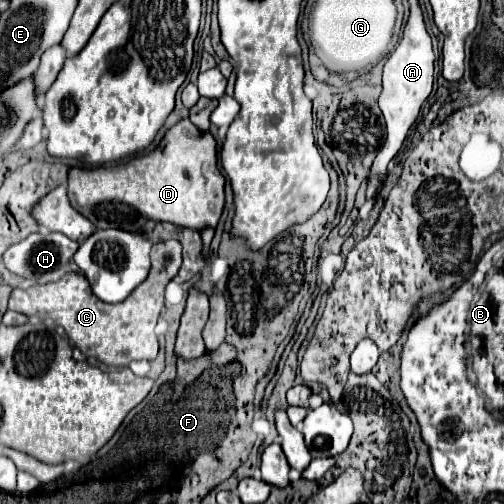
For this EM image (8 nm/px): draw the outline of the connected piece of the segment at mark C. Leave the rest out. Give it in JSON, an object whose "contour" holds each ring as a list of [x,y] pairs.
{"contour":[[[167,240],[153,244],[150,252],[151,272],[143,284],[139,284],[127,300],[119,304],[101,302],[87,278],[83,274],[67,274],[57,282],[33,286],[27,290],[13,290],[9,298],[9,308],[25,316],[51,318],[55,324],[63,326],[73,344],[87,358],[97,358],[107,366],[125,368],[133,360],[155,360],[159,352],[159,340],[155,334],[155,324],[163,310],[163,294],[167,282],[177,274],[181,266],[181,244],[177,240]]]}

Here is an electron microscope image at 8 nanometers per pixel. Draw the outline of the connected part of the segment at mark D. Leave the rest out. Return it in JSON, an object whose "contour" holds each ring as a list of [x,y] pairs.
{"contour":[[[189,120],[173,126],[165,134],[161,148],[131,158],[127,164],[71,168],[67,188],[73,208],[97,228],[115,226],[127,232],[139,232],[145,226],[145,218],[201,232],[217,226],[225,206],[225,176],[217,166],[217,140]]]}

